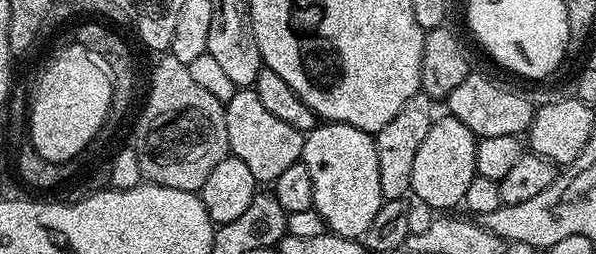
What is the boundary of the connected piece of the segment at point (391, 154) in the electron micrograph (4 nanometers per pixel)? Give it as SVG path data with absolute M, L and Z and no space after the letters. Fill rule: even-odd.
M417 92L403 103L399 115L387 123L373 138L375 155L379 155L379 191L382 198L387 201L399 201L410 196L413 184L411 171L415 167L415 154L418 153L423 139L427 139L427 131L436 123L439 116L438 102L428 97L426 93Z

